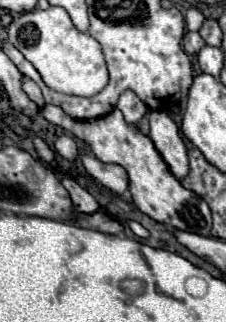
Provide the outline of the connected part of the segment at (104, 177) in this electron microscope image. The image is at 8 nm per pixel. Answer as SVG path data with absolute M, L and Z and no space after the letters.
M84 155L82 163L86 167L86 171L100 181L104 187L116 191L116 193L124 193L128 189L128 175L120 165L112 165L112 163L102 163L98 161L94 155Z

